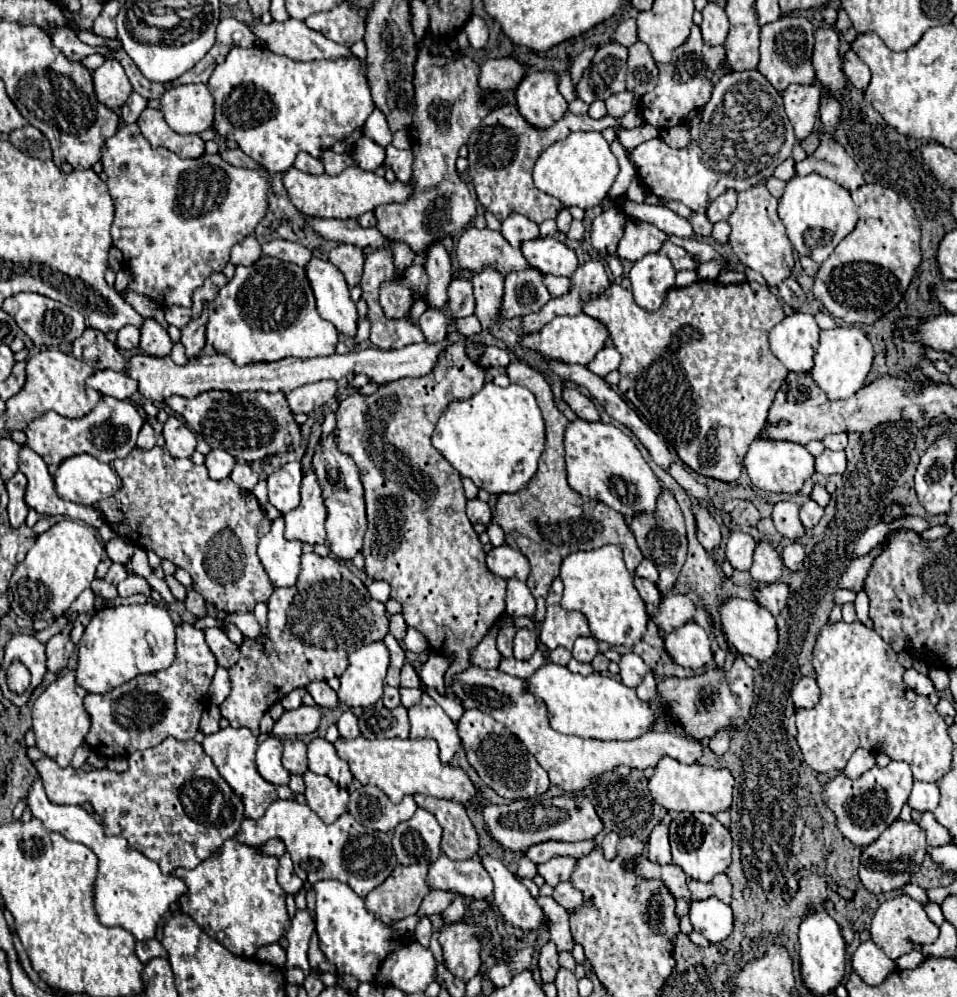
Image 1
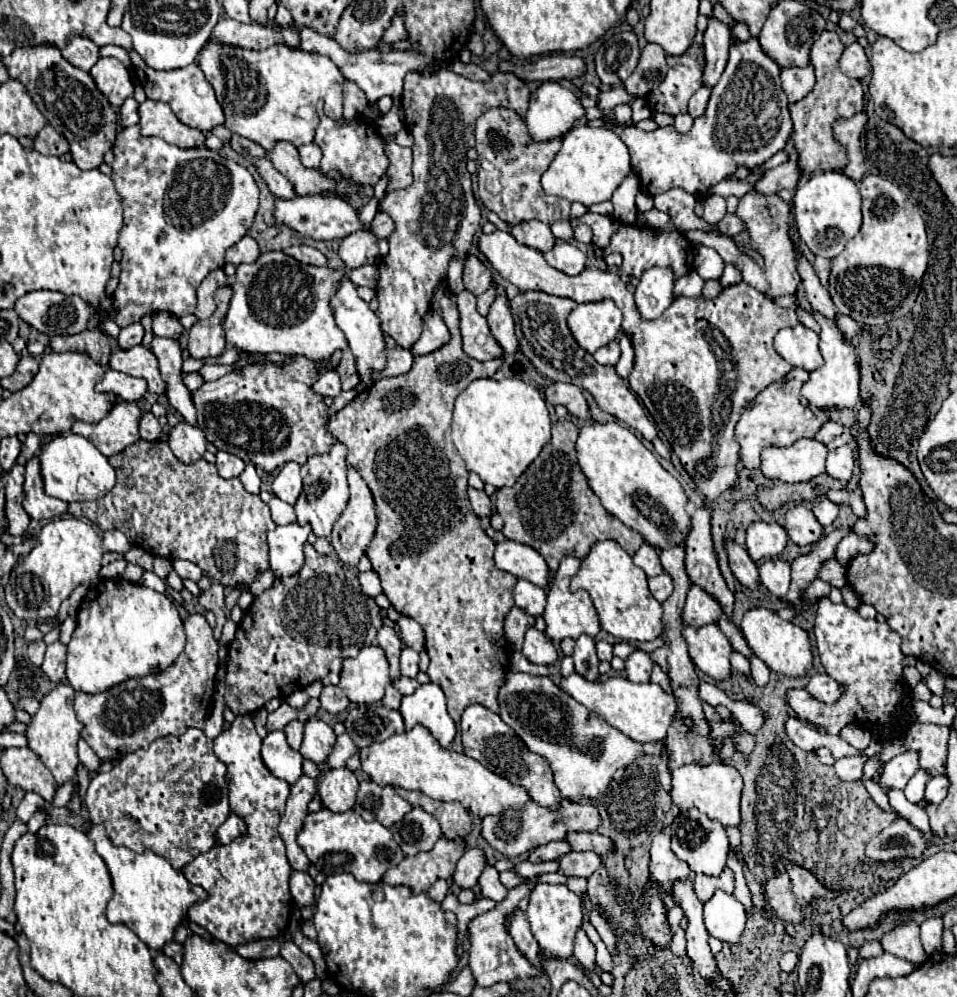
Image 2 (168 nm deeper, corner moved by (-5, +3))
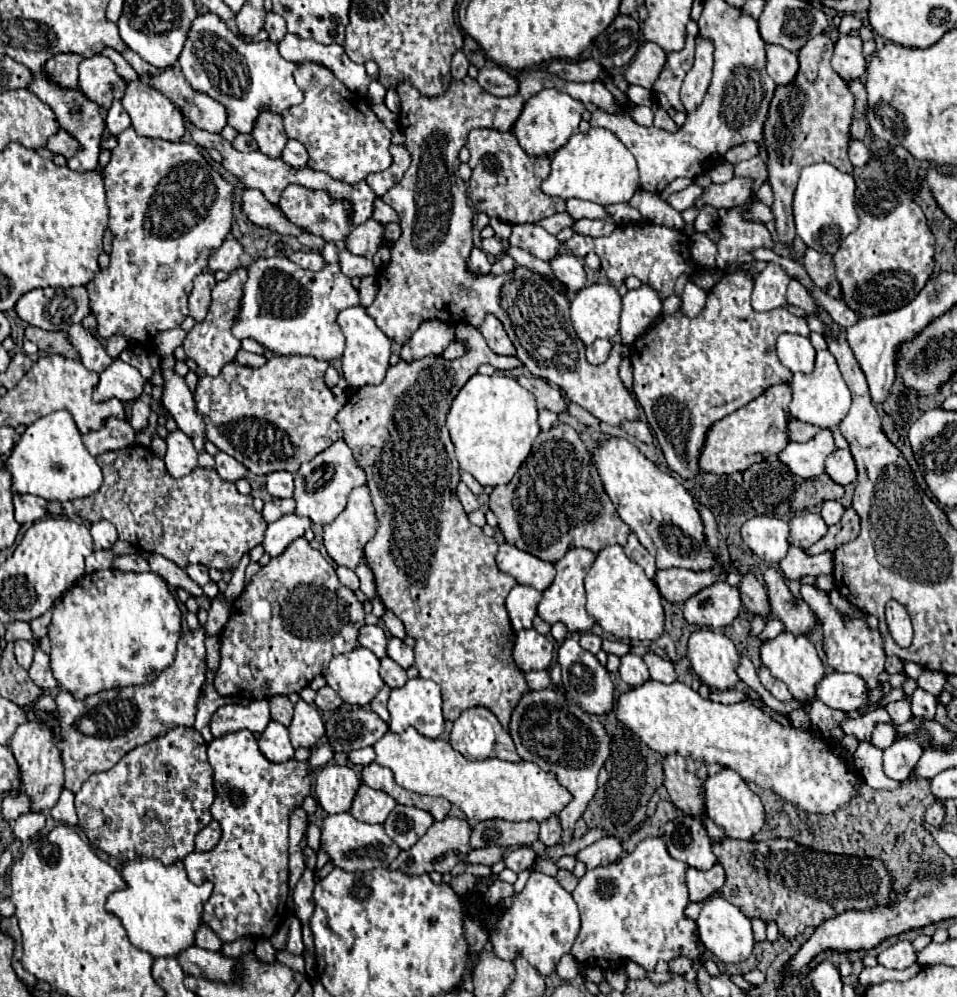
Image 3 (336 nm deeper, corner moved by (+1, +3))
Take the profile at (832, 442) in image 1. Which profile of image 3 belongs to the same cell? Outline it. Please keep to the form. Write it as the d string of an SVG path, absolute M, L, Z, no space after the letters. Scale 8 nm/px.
M789 420L787 432L789 432L789 440L791 440L791 442L807 442L807 440L811 440L817 432L821 432L821 428L815 428L815 426L811 426L811 424L803 424L803 422L799 422L799 420Z

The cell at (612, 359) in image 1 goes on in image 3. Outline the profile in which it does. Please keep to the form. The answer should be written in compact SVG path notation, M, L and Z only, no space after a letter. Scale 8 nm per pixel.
M595 340L593 344L589 344L585 348L585 356L587 356L587 362L589 364L603 364L609 356L609 350L611 350L611 342L609 340Z

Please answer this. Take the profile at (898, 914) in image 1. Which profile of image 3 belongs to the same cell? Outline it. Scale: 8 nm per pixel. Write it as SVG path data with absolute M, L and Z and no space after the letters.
M899 940L895 946L891 946L891 948L887 948L885 952L881 952L881 954L877 956L877 960L879 960L879 964L885 966L885 968L903 970L903 968L907 968L907 966L911 966L911 964L917 962L917 954L915 954L911 942Z

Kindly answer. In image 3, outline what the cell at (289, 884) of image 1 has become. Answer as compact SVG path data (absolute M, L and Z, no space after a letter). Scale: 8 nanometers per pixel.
M307 868L307 870L303 872L303 876L301 876L301 880L297 882L295 892L293 892L295 916L301 920L303 926L309 924L309 918L311 918L311 914L313 914L313 906L315 906L313 896L311 896L313 886L315 886L315 882L313 882L313 870Z

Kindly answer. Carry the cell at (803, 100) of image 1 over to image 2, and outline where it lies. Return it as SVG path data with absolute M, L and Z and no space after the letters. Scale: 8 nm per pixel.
M783 68L781 70L781 84L783 92L789 98L789 104L795 104L803 100L815 86L815 74L813 68Z

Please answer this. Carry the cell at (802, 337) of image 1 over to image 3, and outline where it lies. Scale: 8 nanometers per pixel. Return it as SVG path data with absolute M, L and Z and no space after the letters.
M781 334L777 340L777 356L791 372L811 372L815 364L815 348L809 338L799 334Z

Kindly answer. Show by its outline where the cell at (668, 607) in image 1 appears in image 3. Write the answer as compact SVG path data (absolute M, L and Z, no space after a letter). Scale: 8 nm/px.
M715 582L711 588L697 592L687 604L683 604L683 614L689 624L723 628L729 626L741 612L741 592L727 582Z

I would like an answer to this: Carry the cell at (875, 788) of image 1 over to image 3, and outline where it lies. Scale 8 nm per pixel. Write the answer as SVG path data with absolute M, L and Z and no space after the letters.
M901 738L883 752L883 770L891 780L905 780L913 772L921 754L923 748L915 740Z

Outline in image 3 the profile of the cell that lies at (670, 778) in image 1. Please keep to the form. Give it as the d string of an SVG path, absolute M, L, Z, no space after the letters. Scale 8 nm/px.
M723 768L719 774L707 778L707 816L729 836L737 840L751 840L765 822L765 808L755 792L747 786L747 782L731 768Z

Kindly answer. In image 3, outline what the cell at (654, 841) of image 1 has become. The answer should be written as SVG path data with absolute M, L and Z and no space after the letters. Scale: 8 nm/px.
M647 838L637 844L637 848L627 854L623 860L613 862L609 866L599 866L587 870L583 878L579 878L577 888L571 892L573 900L579 906L581 914L581 930L571 948L571 956L579 964L599 966L603 970L619 968L623 962L631 960L645 970L655 970L659 962L671 962L677 956L687 956L697 960L705 948L697 938L697 924L685 914L689 904L689 894L685 886L687 864L671 858L661 838Z

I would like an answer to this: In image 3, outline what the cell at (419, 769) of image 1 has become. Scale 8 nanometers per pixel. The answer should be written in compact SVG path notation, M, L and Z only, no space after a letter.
M407 728L403 734L387 732L373 748L377 754L375 762L391 768L399 786L425 796L443 796L451 804L457 804L471 822L495 818L543 822L571 802L571 794L557 782L557 776L541 770L535 762L505 762L499 758L467 760L449 742L421 736L415 728Z

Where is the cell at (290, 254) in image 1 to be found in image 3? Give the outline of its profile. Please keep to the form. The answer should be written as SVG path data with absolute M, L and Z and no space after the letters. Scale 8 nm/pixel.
M293 252L289 258L305 270L321 270L325 266L325 260L319 252Z

